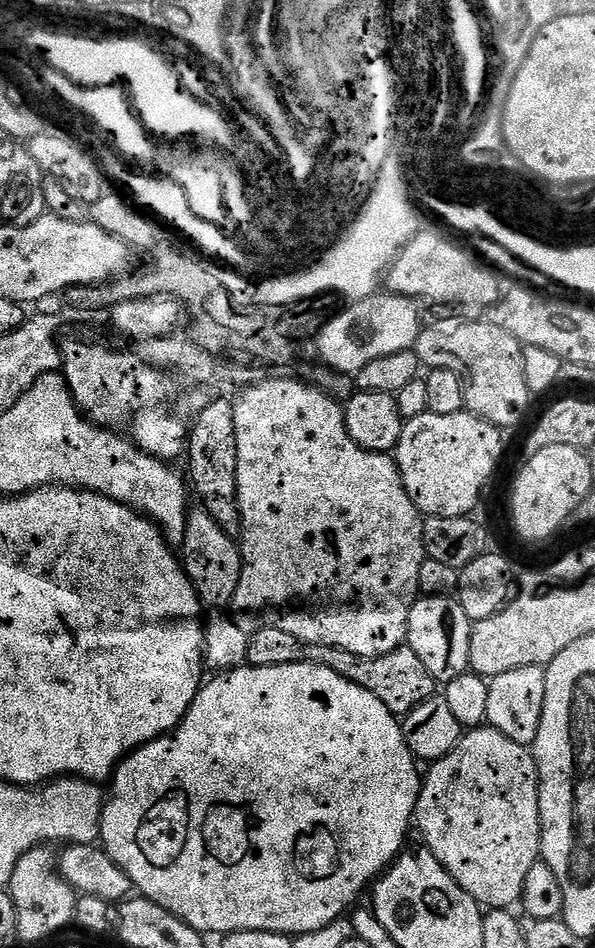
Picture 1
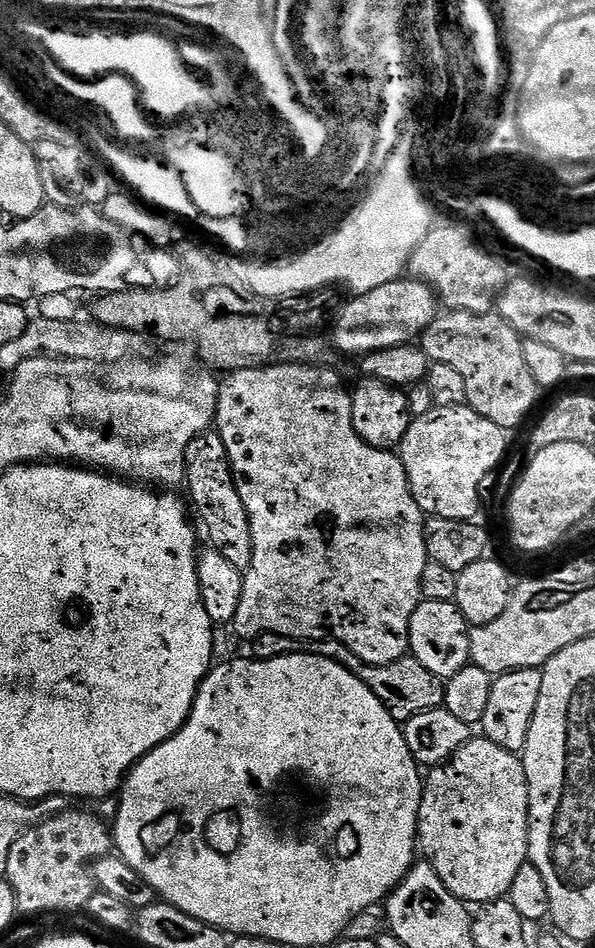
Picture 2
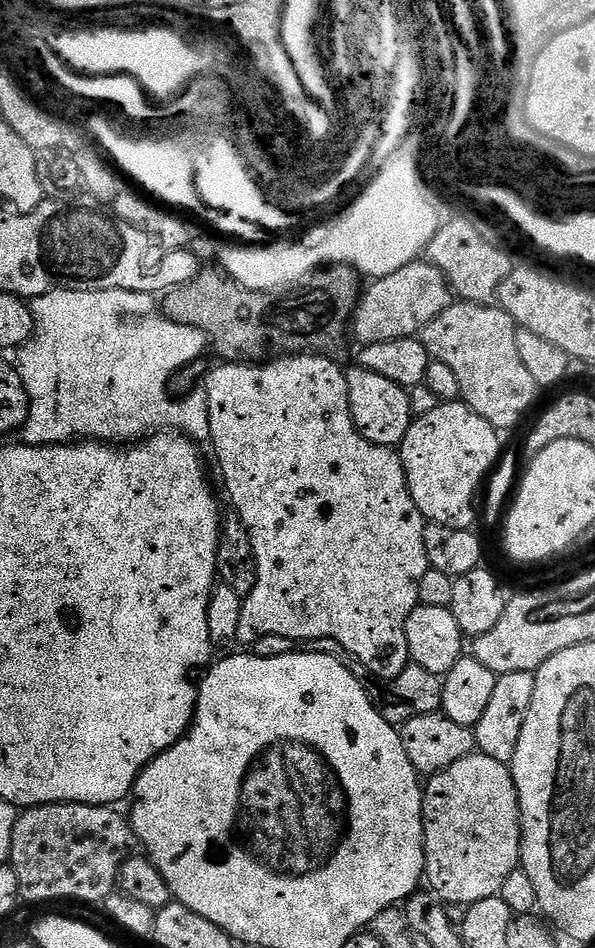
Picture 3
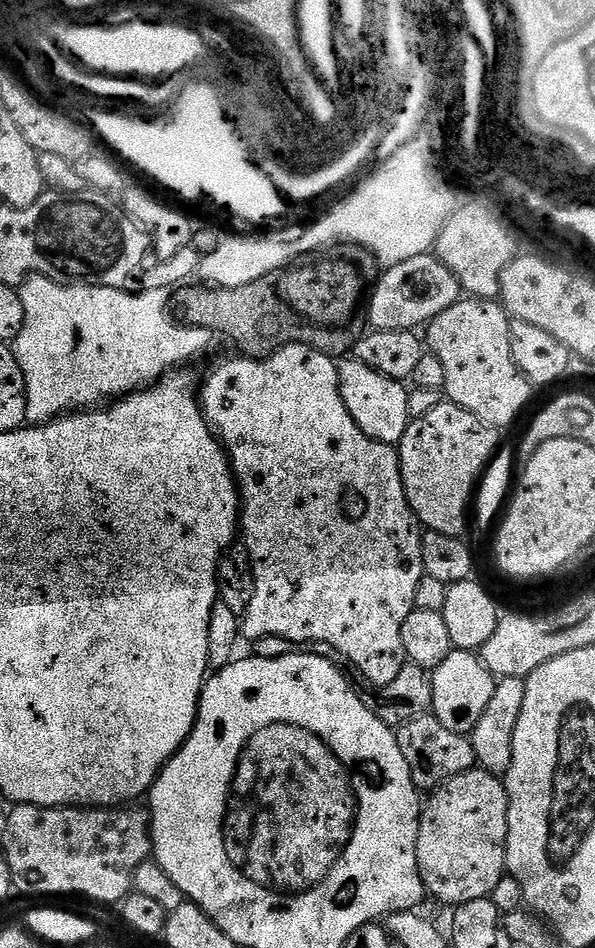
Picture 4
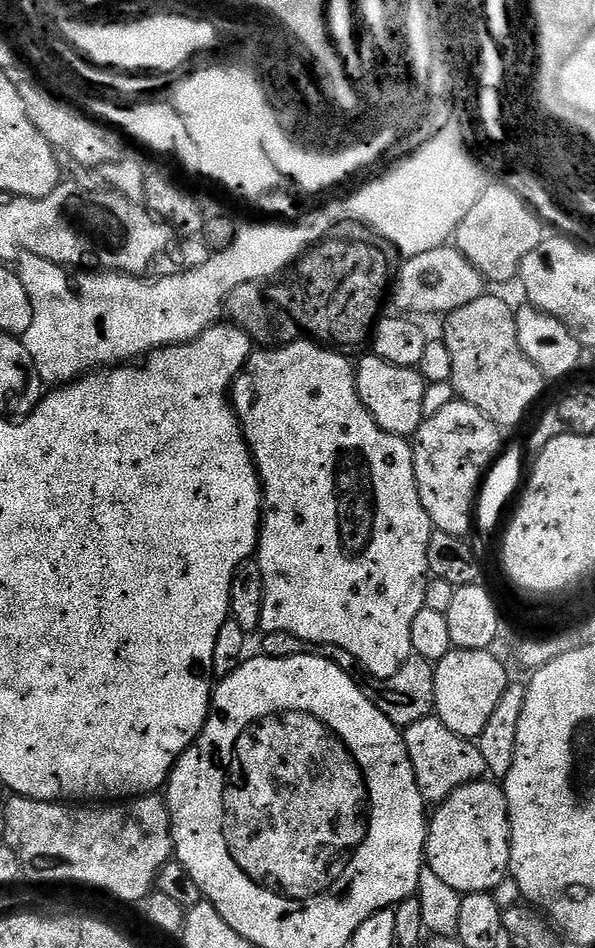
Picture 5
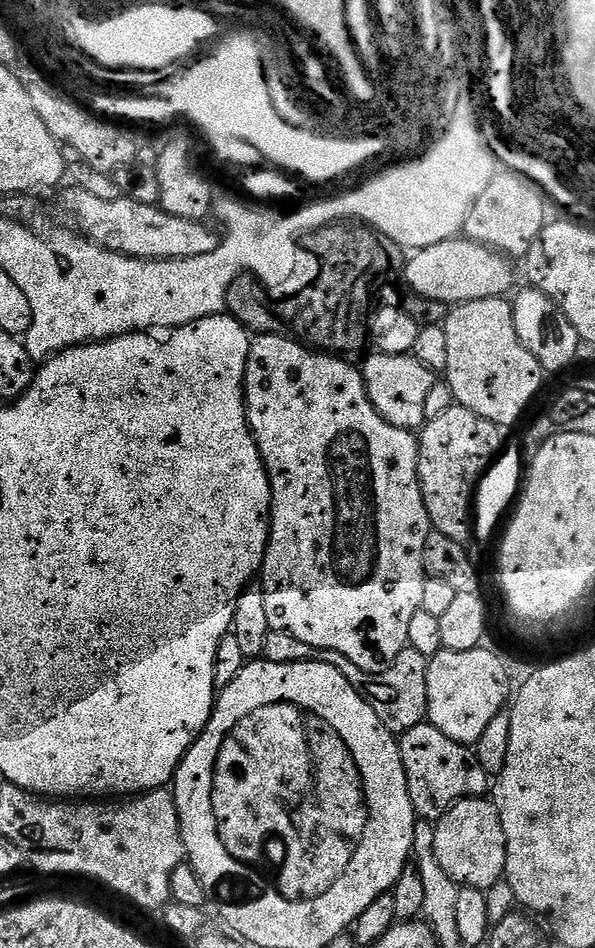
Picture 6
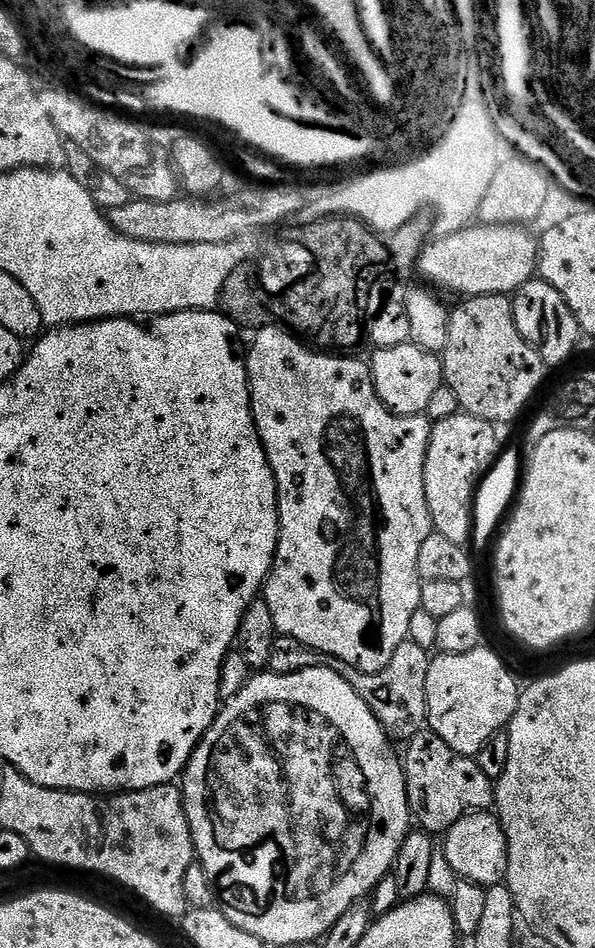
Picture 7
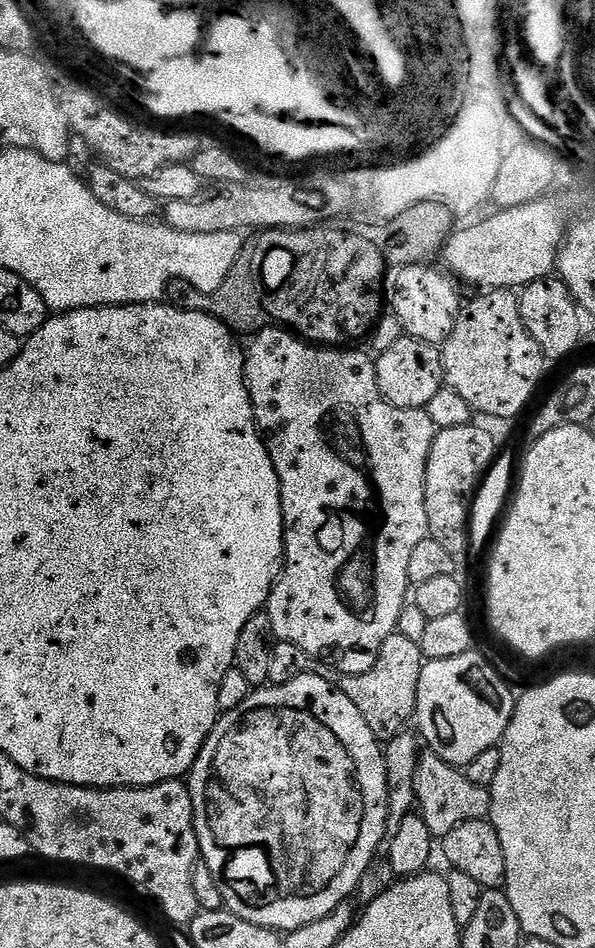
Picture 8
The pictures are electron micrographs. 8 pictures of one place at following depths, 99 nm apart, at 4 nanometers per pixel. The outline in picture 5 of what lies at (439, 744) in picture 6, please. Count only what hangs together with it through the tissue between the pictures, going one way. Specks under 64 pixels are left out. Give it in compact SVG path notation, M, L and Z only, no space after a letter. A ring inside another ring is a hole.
M433 714L409 724L403 729L402 735L410 766L414 766L418 790L429 805L439 806L446 798L450 798L450 794L454 794L454 790L473 784L475 780L485 779L488 767L486 758L482 758L479 743L454 734L454 730L447 728L439 716Z

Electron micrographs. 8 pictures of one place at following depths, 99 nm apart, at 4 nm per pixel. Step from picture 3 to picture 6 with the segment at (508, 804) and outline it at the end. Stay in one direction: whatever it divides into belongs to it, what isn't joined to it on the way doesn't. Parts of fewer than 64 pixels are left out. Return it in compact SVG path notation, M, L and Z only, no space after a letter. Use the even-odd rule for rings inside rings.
M491 799L458 802L434 825L434 854L442 870L456 885L460 888L487 890L504 880L506 830L502 830L502 818Z

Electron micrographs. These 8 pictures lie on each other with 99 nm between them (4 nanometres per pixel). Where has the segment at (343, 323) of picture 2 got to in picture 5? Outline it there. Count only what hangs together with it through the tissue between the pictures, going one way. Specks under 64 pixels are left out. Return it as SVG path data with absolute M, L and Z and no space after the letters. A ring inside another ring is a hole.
M445 246L430 250L426 254L408 257L408 261L402 266L394 281L394 290L395 287L396 304L400 307L397 309L401 313L416 314L412 312L421 312L424 316L432 316L435 312L441 312L441 314L453 312L462 306L466 306L472 300L476 300L479 296L485 295L486 281L480 275L480 271L461 252L456 251L455 247Z

